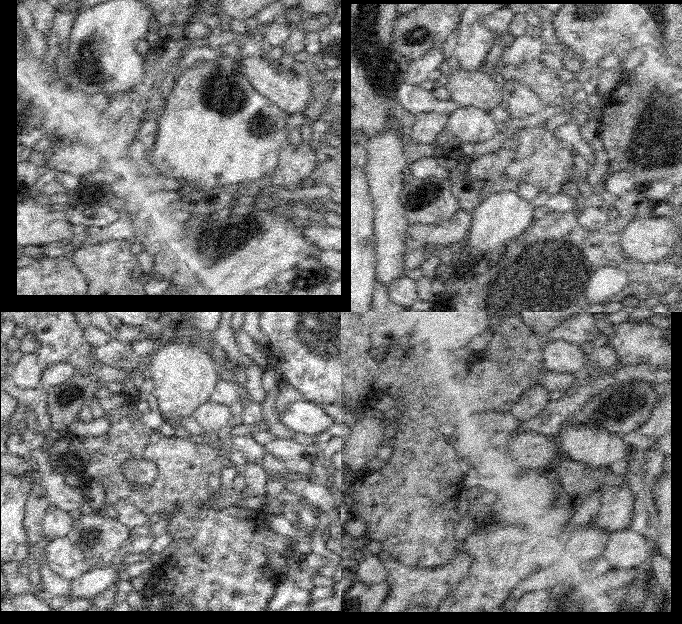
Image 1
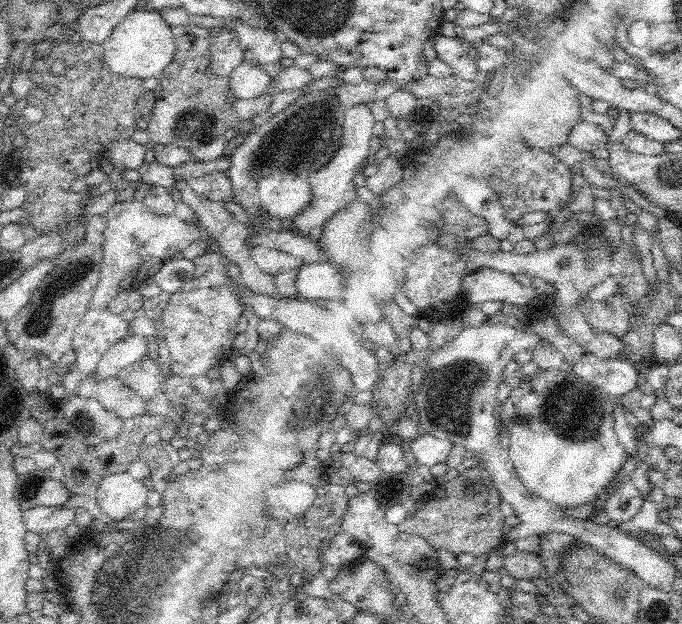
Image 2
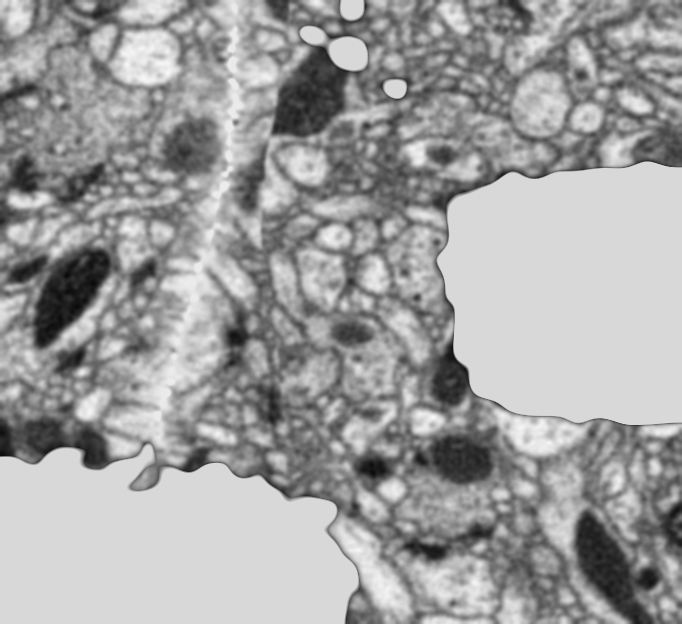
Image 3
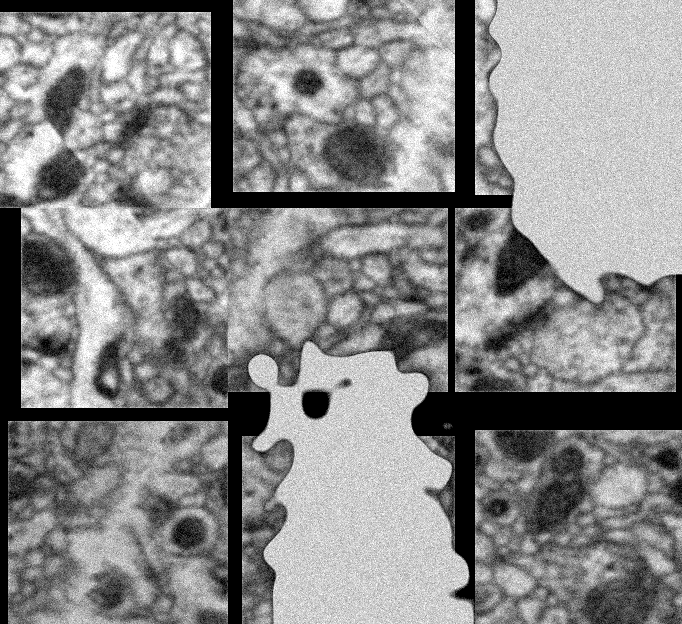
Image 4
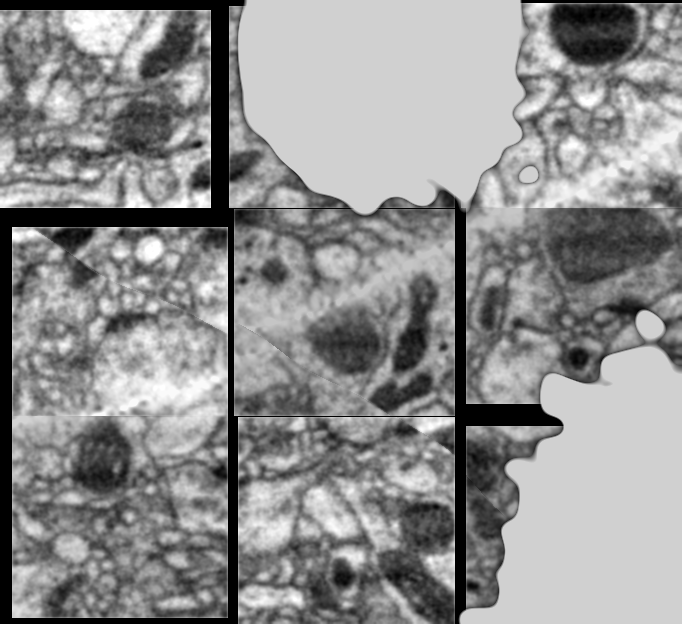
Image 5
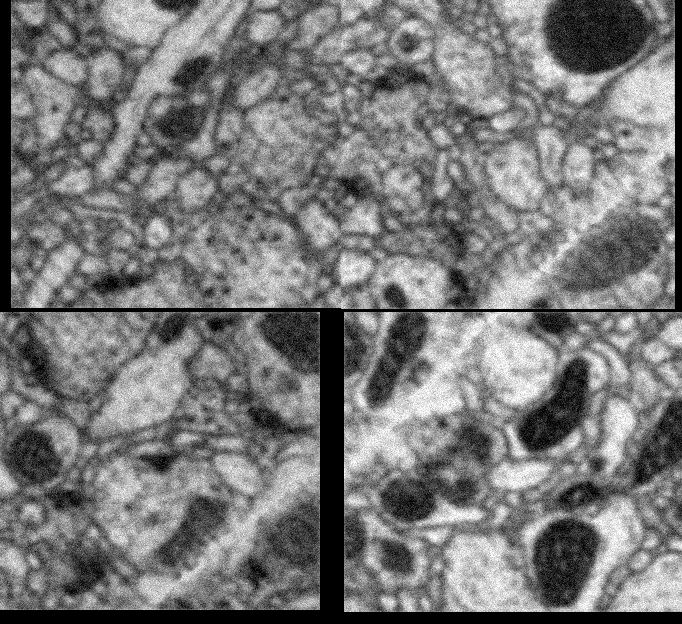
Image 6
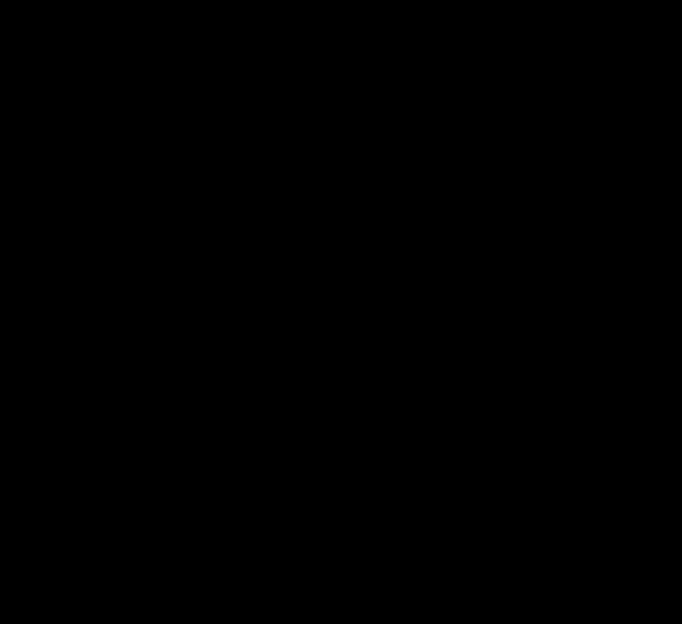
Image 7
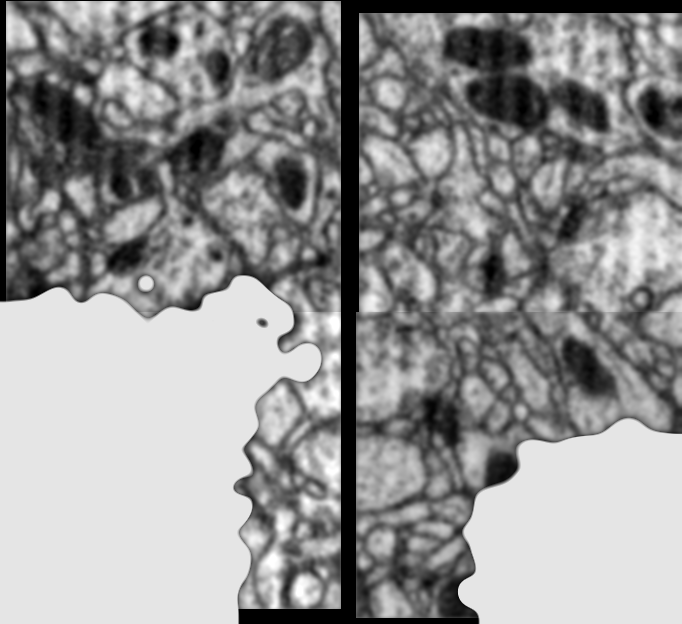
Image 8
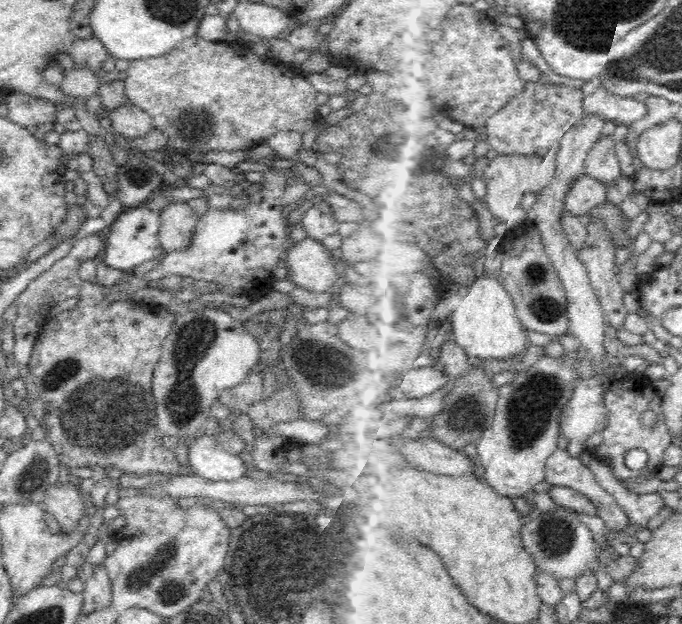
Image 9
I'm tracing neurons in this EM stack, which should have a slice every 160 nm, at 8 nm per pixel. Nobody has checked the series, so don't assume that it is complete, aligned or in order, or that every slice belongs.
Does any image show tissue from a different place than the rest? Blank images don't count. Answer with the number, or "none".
8

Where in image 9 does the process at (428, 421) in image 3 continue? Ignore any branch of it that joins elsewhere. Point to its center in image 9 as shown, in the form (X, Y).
(418, 384)

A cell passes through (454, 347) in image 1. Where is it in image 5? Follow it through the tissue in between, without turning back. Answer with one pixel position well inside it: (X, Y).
(99, 22)

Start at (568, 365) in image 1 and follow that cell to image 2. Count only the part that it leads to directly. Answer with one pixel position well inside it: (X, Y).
(248, 83)

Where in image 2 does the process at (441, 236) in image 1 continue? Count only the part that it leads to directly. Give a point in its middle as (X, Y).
(42, 521)

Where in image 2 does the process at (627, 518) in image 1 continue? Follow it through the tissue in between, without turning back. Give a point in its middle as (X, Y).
(332, 187)

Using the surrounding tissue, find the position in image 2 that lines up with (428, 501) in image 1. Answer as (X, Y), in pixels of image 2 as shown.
(70, 186)

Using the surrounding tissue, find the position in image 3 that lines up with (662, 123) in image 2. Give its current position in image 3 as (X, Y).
(656, 105)

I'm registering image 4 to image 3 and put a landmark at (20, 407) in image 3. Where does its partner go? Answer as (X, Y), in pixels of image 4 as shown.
(477, 379)

